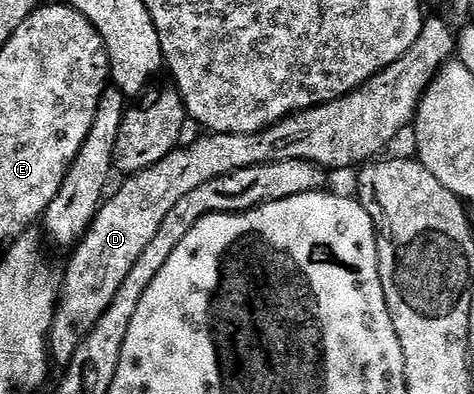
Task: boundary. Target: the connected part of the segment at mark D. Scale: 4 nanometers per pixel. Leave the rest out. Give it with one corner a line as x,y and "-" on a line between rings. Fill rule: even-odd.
431,16
425,17
424,30
420,33
420,38
417,42
412,45
410,49
404,53
404,55
398,60
394,60
394,64
390,64
385,70
380,70
370,80
366,80
361,86
352,90
348,94
343,94
341,98
336,98
333,102
323,102
320,106
312,106
308,110
298,110
295,114
290,114
288,117
283,118
281,122
275,122
272,126
265,127
264,130
259,130
253,134
214,134
211,132
201,133
201,138
196,138
188,147
179,146
172,150
166,156
162,158
157,164
152,165
150,168
143,169
142,172
129,175
125,180
124,184
110,197
107,197
100,207
99,212
95,216
95,220
92,221
88,227
87,232
75,245
75,248
65,270
64,270
64,286
59,287
58,290
58,301
55,304
55,310
52,313
51,325
47,328
47,345
50,347
51,353
54,355
61,354
61,359
67,360
69,356
74,352
74,348
84,338
85,334
88,333
88,327
94,325
97,319
100,318
102,312
110,306
110,300
114,298
116,292
122,280
126,278
126,272
130,272
130,268
134,266
134,262
138,260
138,256
144,251
144,247
149,244
151,238
153,238
158,226
162,224
164,218
166,218
168,212
176,206
176,202
186,196
187,192
190,192
194,188
198,188
201,184
206,184
210,180
214,180
218,176
226,176
230,172
238,172
242,168
250,168
251,166
257,166
258,164
266,164
267,162
281,162
282,160
306,160
312,162
314,165
323,168
325,171
331,172
331,170
344,170
347,166
355,167
357,164
367,163
369,160
375,159
376,154
379,150
384,150
400,133
403,132
404,126
411,127
413,125
416,109
420,106
420,97
424,94
424,90
432,82
432,79
436,75
436,71
444,65
445,62
449,61
453,57
456,48
457,35
452,34
452,30
443,22
440,18
431,18

